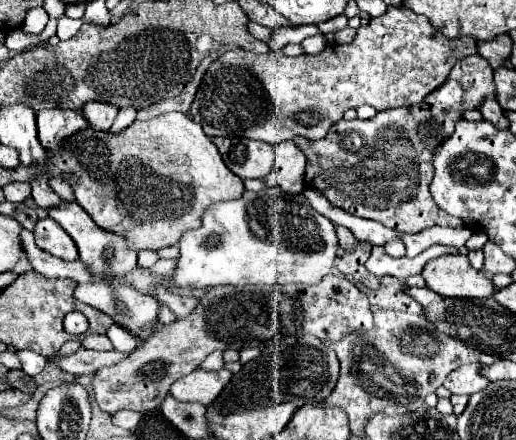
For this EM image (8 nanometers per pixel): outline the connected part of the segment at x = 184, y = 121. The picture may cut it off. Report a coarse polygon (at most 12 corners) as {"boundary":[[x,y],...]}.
{"boundary":[[183,112],[75,132],[45,174],[133,250],[245,190]]}

